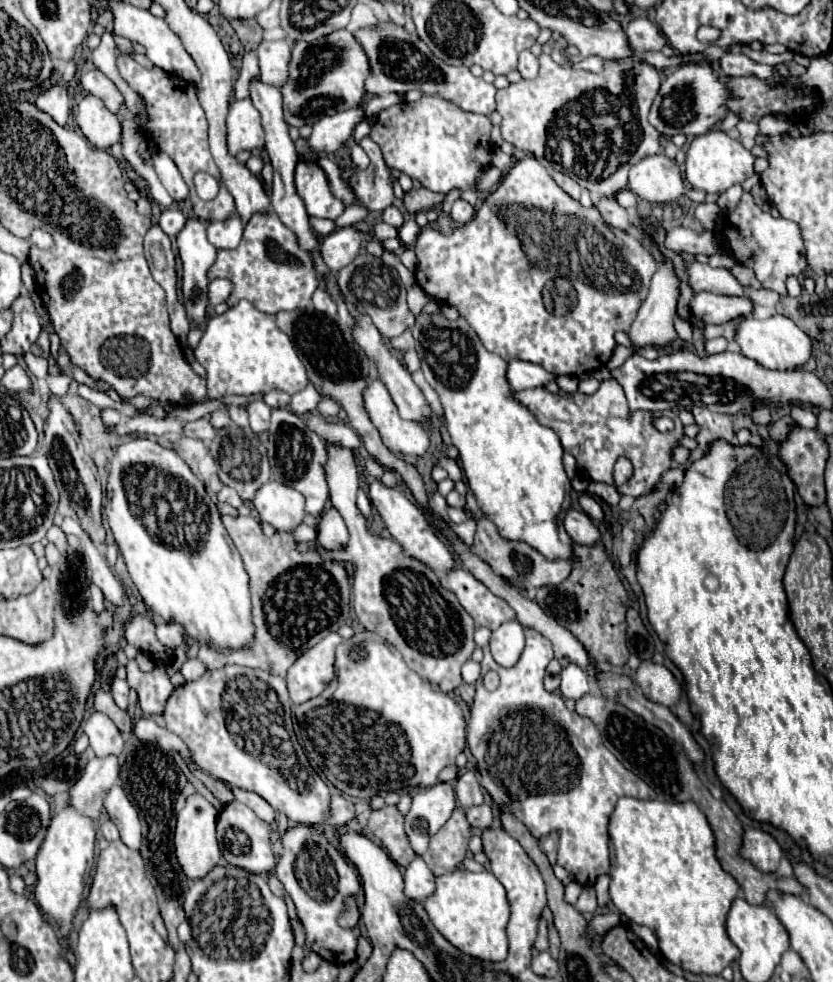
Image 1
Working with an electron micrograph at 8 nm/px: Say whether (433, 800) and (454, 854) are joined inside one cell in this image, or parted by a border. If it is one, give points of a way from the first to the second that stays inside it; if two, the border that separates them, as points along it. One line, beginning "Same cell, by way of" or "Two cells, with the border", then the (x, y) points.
Two cells, with the border (424, 856), (425, 851), (430, 847), (433, 835), (437, 834), (438, 830), (446, 824), (458, 804)

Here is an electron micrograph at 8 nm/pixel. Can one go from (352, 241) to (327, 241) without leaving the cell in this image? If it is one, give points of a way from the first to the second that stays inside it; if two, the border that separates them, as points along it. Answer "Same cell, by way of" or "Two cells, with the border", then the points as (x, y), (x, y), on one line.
Same cell, by way of (339, 238)

